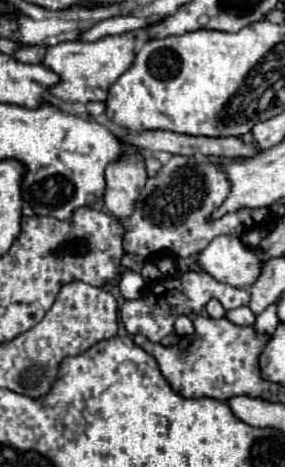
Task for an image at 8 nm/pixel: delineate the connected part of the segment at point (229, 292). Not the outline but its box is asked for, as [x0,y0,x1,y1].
[120,271,248,343]

